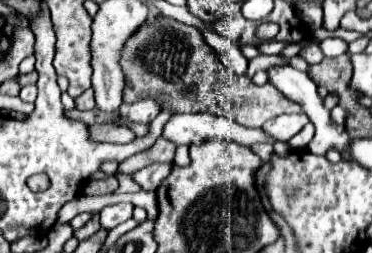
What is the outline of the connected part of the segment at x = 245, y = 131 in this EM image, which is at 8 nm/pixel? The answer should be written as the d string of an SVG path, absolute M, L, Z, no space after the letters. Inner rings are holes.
M189 113L189 115L173 115L165 127L163 137L173 141L175 145L193 145L205 139L233 139L237 143L251 146L255 143L273 144L276 139L261 128L241 127L235 121L213 117L209 113Z

